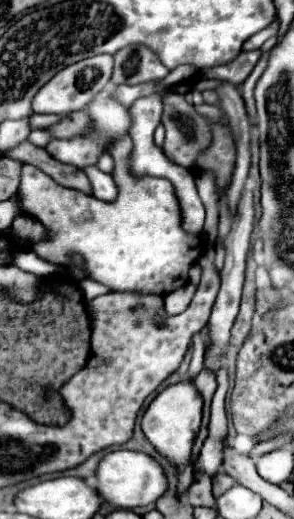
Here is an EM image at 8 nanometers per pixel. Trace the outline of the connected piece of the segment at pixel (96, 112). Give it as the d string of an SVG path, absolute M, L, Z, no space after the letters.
M104 88L104 92L100 92L96 96L96 100L92 100L92 104L86 106L86 114L90 116L90 134L82 134L82 136L74 136L70 140L50 140L46 146L46 152L56 158L58 162L64 164L72 164L76 168L86 168L88 164L96 164L98 158L108 152L108 144L114 144L116 140L120 140L122 136L126 136L130 132L132 126L132 118L128 112L128 106L124 106L122 102L118 102L112 94L110 88Z

